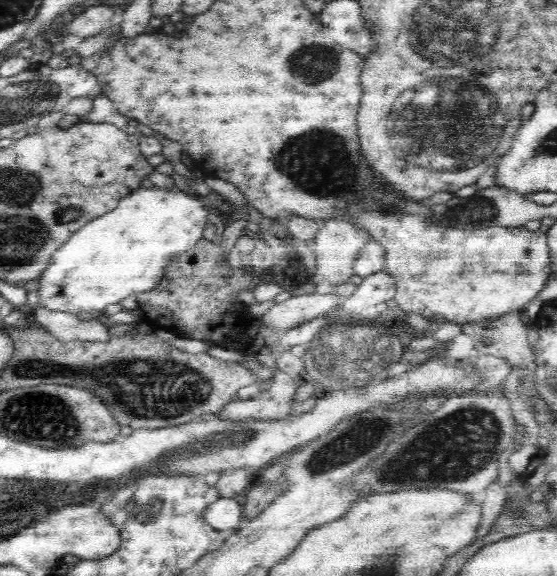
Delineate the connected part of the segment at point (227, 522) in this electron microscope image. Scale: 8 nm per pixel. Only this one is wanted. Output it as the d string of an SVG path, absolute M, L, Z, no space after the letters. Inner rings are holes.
M221 497L208 503L201 510L200 517L207 525L225 535L240 529L243 513L239 497Z

